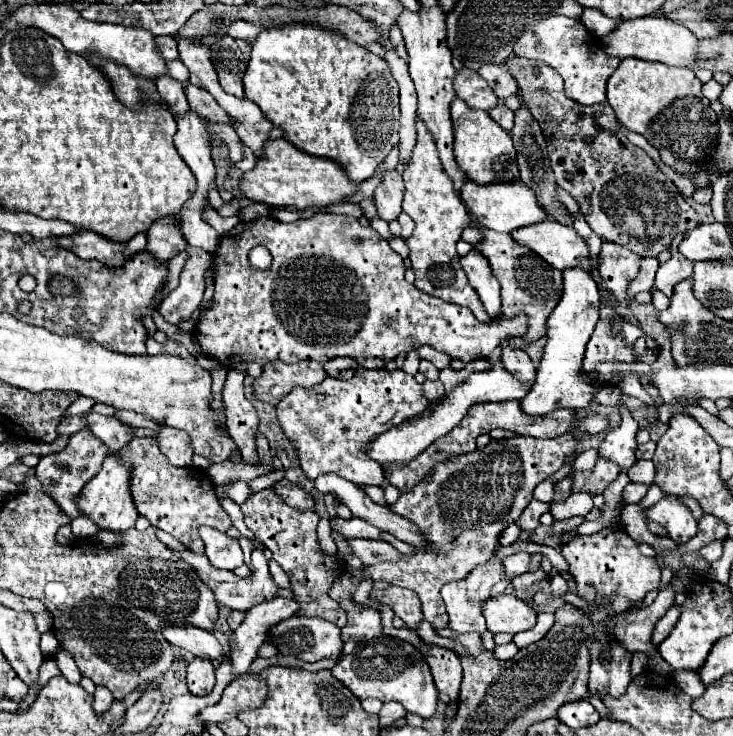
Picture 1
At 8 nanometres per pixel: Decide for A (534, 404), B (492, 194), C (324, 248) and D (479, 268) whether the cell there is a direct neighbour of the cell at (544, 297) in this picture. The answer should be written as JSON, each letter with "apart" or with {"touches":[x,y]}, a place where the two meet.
{"A":{"touches":[557,303]},"B":{"touches":[493,230]},"C":{"touches":[515,316]},"D":{"touches":[493,275]}}

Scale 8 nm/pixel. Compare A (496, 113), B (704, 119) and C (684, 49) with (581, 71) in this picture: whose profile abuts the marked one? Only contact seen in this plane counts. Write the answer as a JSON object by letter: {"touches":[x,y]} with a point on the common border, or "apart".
{"A":"apart","B":{"touches":[609,77]},"C":{"touches":[607,53]}}

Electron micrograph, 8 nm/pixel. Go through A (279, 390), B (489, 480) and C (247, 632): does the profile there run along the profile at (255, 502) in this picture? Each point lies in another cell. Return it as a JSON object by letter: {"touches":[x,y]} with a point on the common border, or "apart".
{"A":"apart","B":{"touches":[335,600]},"C":{"touches":[296,604]}}

